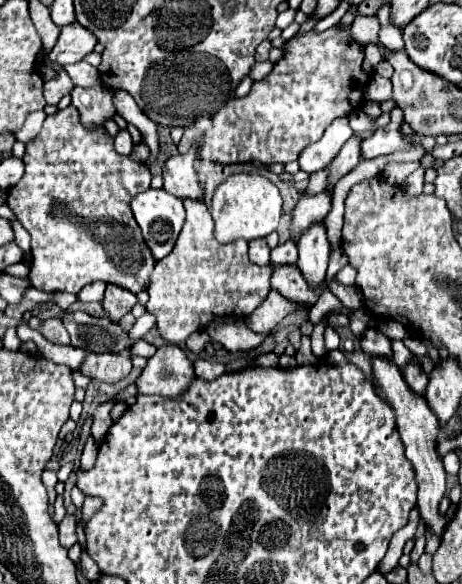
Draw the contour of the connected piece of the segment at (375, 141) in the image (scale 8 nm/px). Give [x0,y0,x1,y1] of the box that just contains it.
[361,108,411,160]

